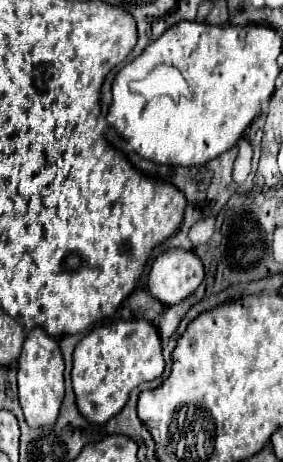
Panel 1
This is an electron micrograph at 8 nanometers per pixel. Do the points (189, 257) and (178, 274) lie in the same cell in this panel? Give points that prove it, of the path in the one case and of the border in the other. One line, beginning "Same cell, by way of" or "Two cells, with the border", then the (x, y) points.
Same cell, by way of (183, 268)

